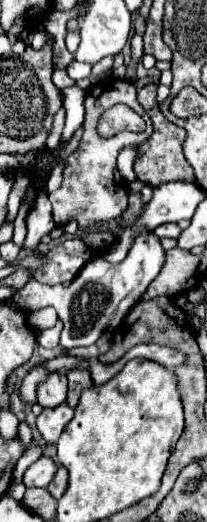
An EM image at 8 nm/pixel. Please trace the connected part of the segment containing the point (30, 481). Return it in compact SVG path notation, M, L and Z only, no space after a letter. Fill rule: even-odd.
M40 457L36 463L32 463L24 473L24 485L26 487L48 487L56 471L56 465L50 457Z

